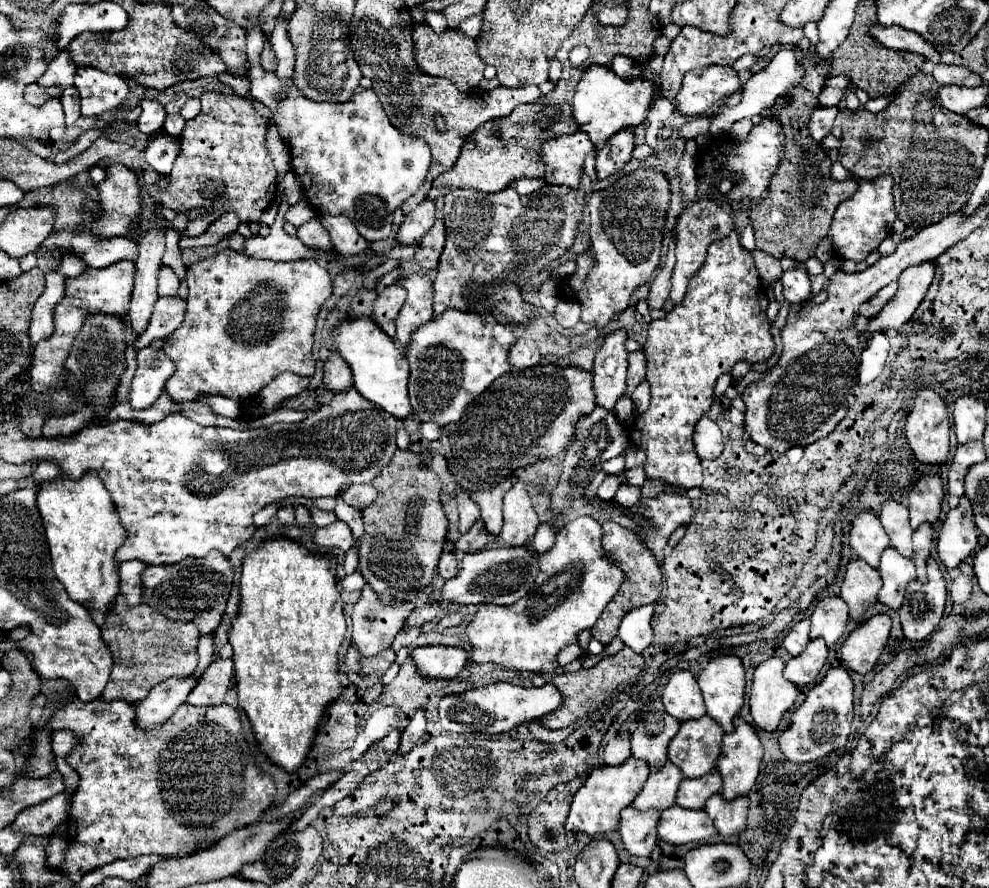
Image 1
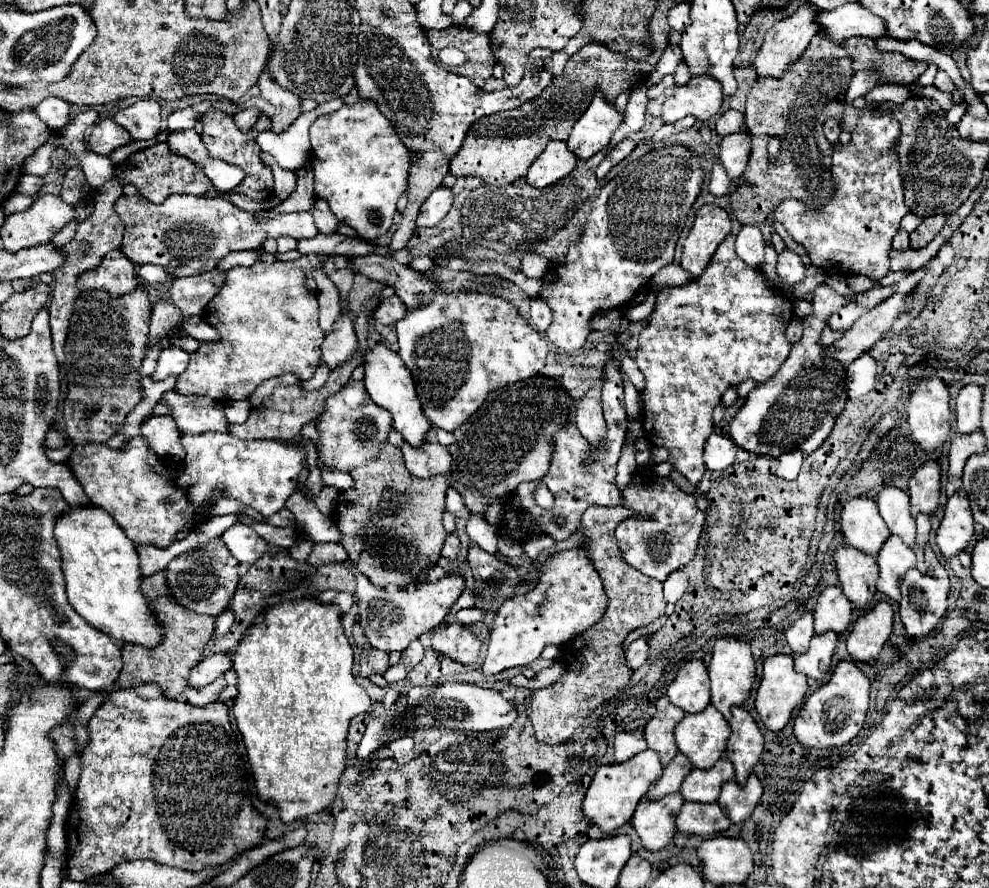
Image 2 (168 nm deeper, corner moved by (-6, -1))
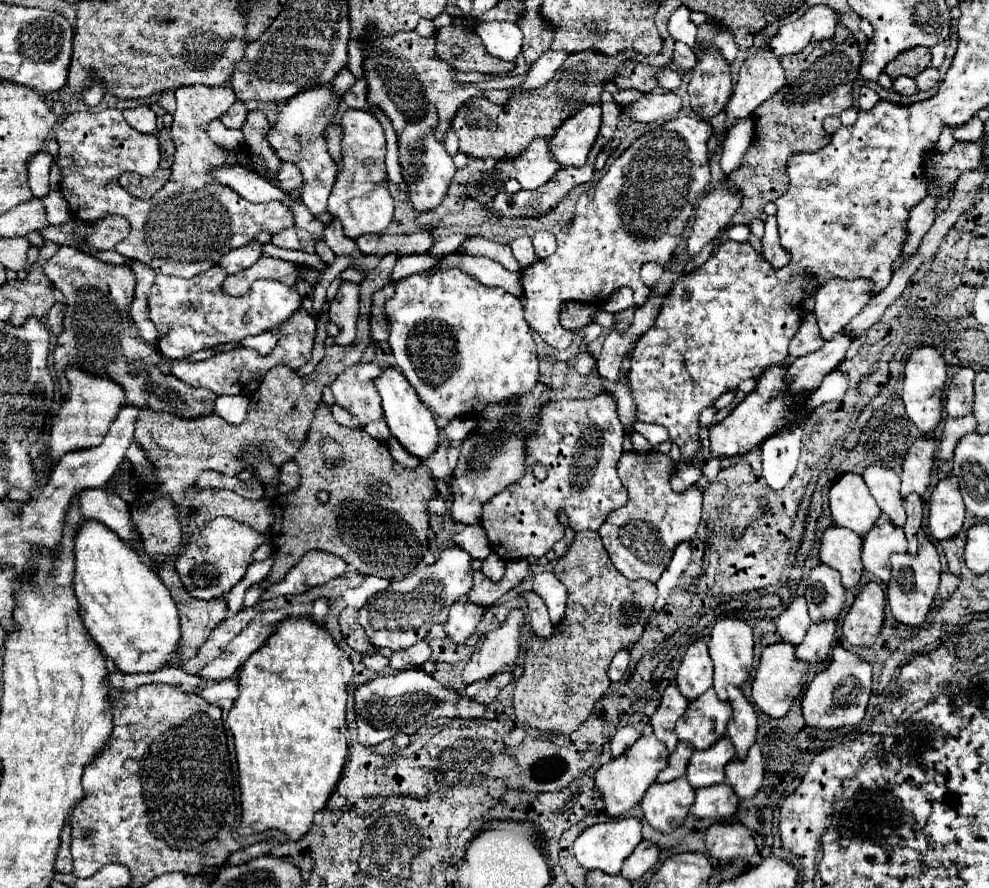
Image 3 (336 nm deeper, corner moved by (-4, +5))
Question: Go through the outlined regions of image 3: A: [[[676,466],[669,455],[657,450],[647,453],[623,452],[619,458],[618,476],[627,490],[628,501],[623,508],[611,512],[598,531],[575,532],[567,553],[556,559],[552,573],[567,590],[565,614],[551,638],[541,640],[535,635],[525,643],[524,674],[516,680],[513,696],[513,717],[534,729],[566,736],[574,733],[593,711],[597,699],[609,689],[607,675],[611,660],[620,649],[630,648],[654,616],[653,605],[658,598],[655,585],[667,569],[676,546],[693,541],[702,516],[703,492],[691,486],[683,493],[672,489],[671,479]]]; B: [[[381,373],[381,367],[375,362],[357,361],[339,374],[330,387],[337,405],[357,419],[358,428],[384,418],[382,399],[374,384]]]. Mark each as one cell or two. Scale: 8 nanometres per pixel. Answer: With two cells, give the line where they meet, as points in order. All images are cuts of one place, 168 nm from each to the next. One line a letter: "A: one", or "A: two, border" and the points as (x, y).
A: two, border (598, 531), (603, 548), (611, 562), (628, 579), (642, 578), (654, 583)
B: one

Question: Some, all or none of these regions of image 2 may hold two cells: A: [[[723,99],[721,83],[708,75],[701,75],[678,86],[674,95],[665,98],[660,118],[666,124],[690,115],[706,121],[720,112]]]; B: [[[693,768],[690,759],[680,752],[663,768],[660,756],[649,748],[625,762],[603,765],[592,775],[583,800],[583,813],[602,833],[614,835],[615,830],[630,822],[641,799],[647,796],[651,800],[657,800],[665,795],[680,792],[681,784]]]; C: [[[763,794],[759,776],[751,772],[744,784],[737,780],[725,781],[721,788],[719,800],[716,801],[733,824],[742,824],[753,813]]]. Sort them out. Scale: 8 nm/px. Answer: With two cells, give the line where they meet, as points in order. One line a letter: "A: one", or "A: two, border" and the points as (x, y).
A: one
B: two, border (664, 768), (661, 776), (648, 789), (646, 795)
C: one

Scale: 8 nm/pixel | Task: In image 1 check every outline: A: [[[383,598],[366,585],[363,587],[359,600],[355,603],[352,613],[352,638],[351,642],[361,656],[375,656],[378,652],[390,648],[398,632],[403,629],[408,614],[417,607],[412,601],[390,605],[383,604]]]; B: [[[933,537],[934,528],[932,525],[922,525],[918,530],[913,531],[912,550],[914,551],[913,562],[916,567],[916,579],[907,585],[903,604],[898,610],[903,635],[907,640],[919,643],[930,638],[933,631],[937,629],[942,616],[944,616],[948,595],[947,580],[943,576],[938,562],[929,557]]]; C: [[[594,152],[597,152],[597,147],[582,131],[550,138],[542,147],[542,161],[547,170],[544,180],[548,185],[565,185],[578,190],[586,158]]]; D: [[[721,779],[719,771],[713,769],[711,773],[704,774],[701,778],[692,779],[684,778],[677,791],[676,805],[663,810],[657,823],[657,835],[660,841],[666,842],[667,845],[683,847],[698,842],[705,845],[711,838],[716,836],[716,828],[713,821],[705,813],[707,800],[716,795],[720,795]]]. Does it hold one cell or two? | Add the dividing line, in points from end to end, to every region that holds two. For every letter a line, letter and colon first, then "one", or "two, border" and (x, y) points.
A: one
B: two, border (930, 557), (925, 564), (926, 581), (916, 580)
C: one
D: two, border (676, 805), (678, 804), (688, 809), (703, 810)

